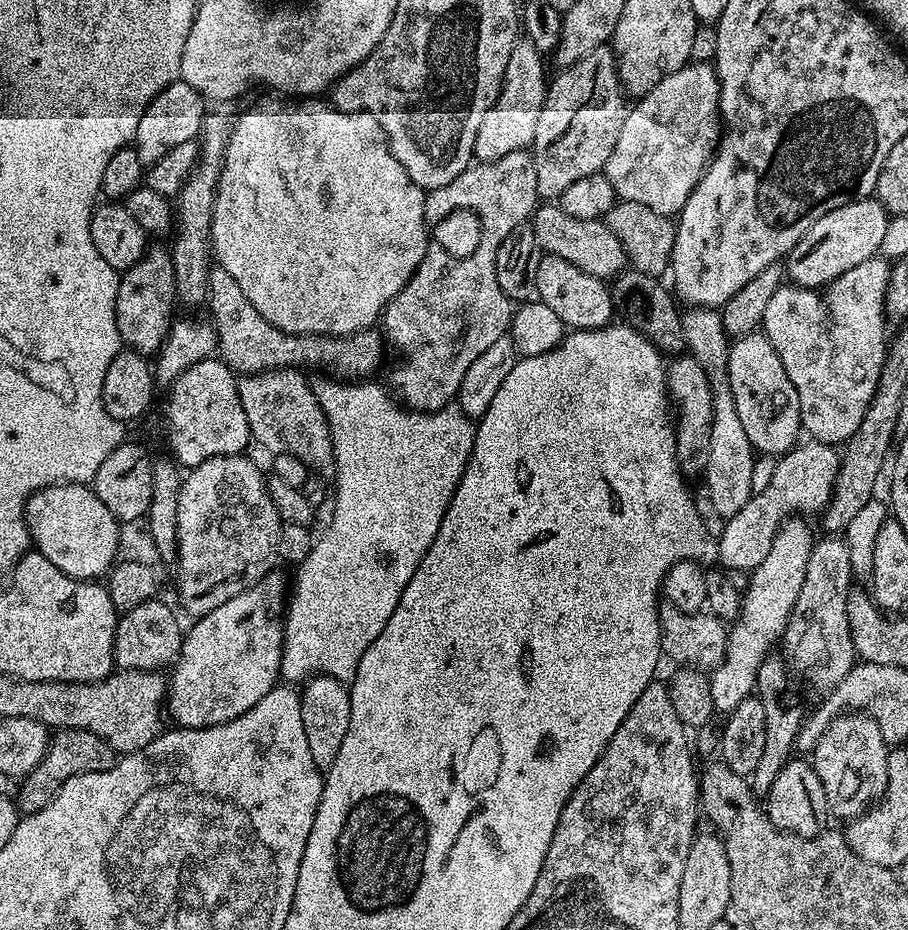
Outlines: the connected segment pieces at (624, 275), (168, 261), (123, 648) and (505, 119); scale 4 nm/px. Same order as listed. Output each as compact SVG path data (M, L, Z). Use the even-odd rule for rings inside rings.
M625 270L619 272L611 281L612 305L615 311L636 331L644 334L645 337L663 355L676 356L685 349L683 331L681 329L679 308L676 308L677 301L671 291L664 289L663 279L651 276L645 272Z
M160 242L151 243L148 248L145 249L145 252L134 264L134 266L125 269L120 275L119 286L118 286L118 293L115 294L115 326L118 328L119 336L121 343L126 345L127 347L133 348L133 351L139 352L140 355L148 358L152 355L155 355L156 352L159 351L162 342L165 340L166 336L168 335L169 326L172 321L172 314L170 314L172 310L172 304L175 305L176 302L176 283L174 282L174 270L173 270L173 262L171 251L164 245L164 247L160 244L156 244Z
M160 598L146 600L125 611L117 619L112 651L115 667L125 672L130 670L155 672L163 669L163 664L171 665L179 656L181 639L182 627L180 628L179 622L176 621L171 606L163 604Z
M527 38L517 39L514 50L510 50L510 62L506 62L506 74L498 98L486 114L486 118L482 118L482 126L478 126L478 138L474 138L472 154L477 161L497 160L511 152L525 151L531 145L534 130L538 126L538 114L542 114L542 106L544 99L548 96L550 83L549 77L544 77L544 72L540 69L540 60L542 60L542 54L536 49L534 42Z

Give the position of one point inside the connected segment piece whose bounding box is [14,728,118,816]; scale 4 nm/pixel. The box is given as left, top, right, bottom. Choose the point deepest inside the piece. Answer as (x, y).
(71, 752)

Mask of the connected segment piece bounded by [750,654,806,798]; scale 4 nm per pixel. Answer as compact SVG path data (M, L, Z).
M769 654L762 666L758 666L754 692L762 702L762 711L766 713L766 743L762 749L762 759L758 761L758 766L754 766L750 783L753 793L760 798L767 797L774 778L778 778L778 770L782 770L782 766L786 766L788 761L793 759L796 736L804 723L806 707L804 708L803 702L800 701L799 694L792 689L791 679L793 680L790 669L779 655Z

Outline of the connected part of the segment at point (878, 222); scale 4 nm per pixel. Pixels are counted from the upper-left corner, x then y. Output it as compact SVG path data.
M875 198L852 200L846 206L822 214L786 257L786 276L798 288L823 289L831 280L854 270L862 262L873 259L886 238L890 214Z

